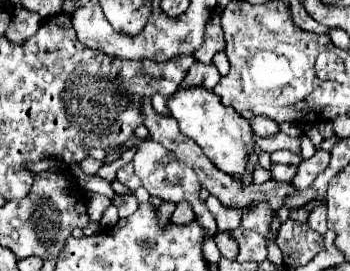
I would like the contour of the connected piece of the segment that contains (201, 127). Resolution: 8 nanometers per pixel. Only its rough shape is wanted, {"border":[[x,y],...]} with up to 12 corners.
{"border":[[204,87],[168,99],[180,131],[224,173],[244,175],[254,131]]}

